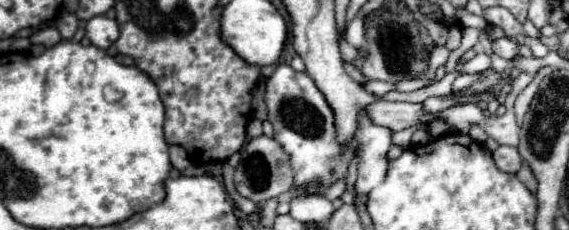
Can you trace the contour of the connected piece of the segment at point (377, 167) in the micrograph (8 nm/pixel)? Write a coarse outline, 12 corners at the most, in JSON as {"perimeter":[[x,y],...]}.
{"perimeter":[[362,110],[354,144],[360,148],[356,198],[382,184],[392,130]]}

